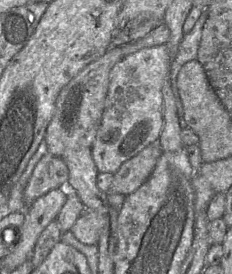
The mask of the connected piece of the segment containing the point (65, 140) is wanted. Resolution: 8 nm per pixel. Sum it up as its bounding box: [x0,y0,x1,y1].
[45,23,169,157]

